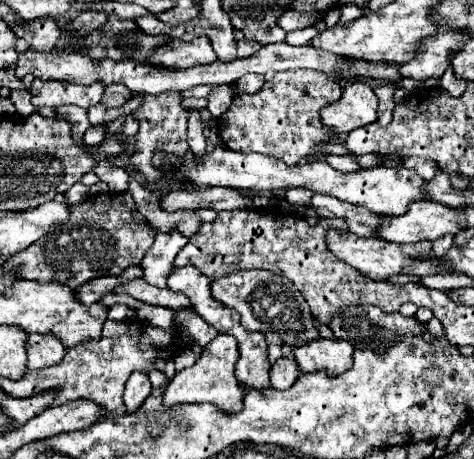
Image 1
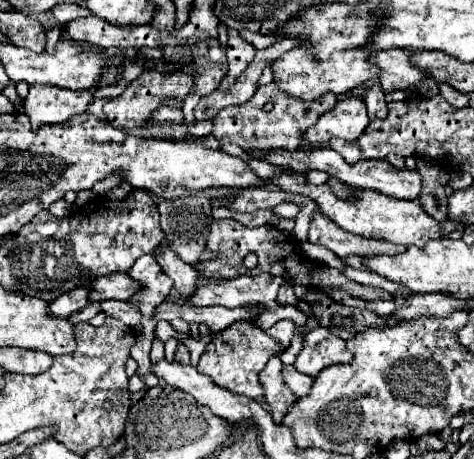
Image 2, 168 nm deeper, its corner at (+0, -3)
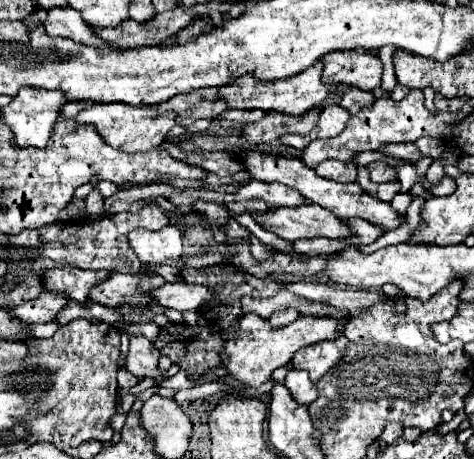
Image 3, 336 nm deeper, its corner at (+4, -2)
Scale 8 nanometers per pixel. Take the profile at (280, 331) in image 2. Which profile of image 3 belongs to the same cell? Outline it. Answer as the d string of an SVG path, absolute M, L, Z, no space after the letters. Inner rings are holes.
M284 308L284 310L278 310L278 312L274 312L270 316L270 324L276 326L276 328L280 328L280 326L292 324L296 318L298 318L298 312L294 308Z

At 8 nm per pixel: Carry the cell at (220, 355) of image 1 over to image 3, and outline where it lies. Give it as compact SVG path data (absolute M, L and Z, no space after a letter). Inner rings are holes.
M246 314L240 322L236 322L236 326L232 326L232 330L224 330L224 366L228 368L230 376L236 378L238 382L242 382L244 386L252 386L258 388L260 384L264 384L270 374L280 368L286 366L294 352L300 350L302 346L308 344L316 344L320 340L332 340L340 334L340 330L344 328L346 320L338 320L338 318L316 318L316 316L298 316L290 326L282 326L282 328L274 328L270 326L268 320L260 318L258 314ZM234 334L238 334L238 338L234 338Z

